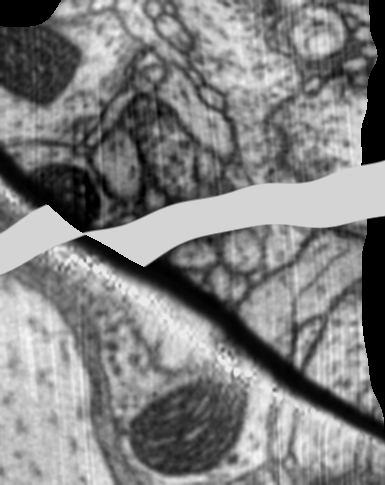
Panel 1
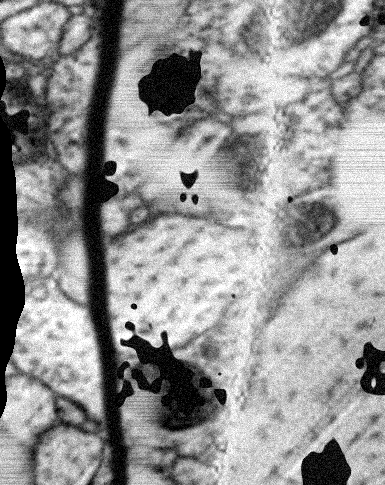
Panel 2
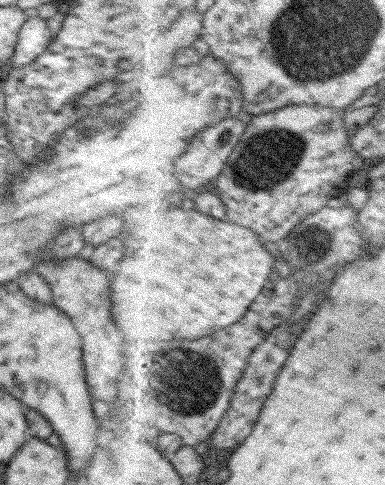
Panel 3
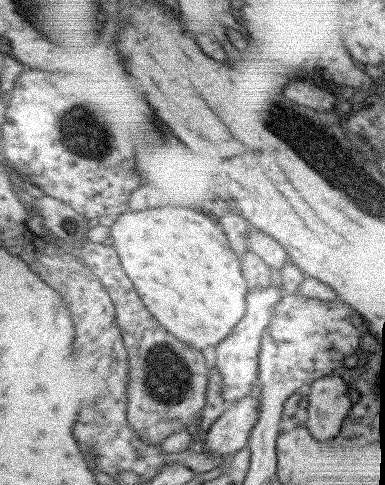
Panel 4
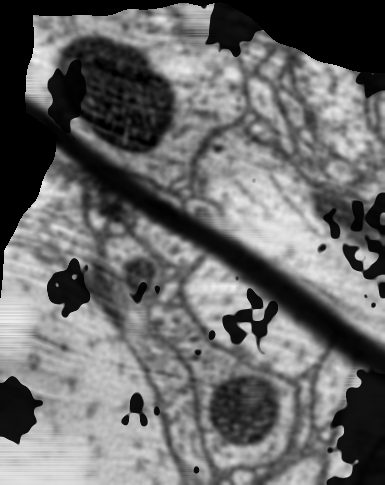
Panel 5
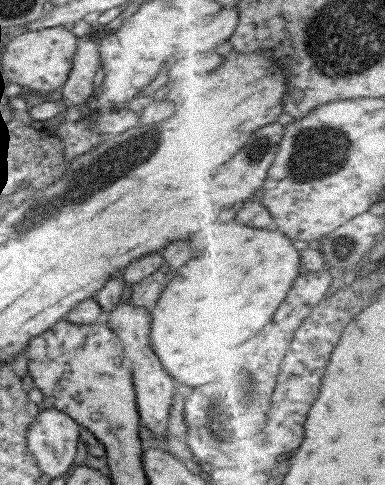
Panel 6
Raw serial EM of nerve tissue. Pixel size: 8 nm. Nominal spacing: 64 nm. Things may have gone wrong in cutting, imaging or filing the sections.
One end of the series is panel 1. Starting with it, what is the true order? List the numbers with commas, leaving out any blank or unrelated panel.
1, 2, 3, 5, 6, 4

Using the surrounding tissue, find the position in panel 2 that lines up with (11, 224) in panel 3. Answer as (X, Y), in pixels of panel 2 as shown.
(48, 224)

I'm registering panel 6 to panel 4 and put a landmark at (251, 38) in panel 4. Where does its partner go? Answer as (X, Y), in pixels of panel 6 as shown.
(162, 67)

